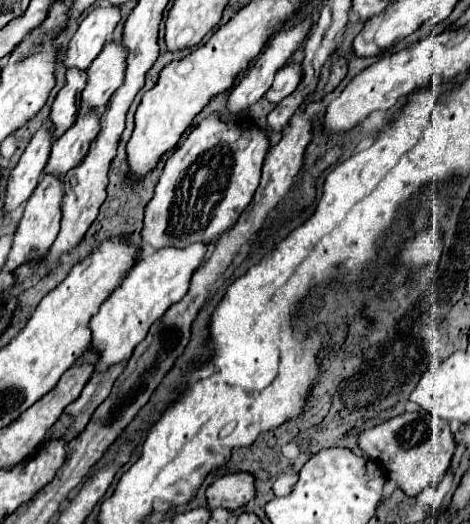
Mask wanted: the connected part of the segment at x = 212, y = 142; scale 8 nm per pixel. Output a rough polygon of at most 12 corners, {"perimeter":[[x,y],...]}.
{"perimeter":[[216,112],[164,164],[142,242],[210,244],[270,140]]}

